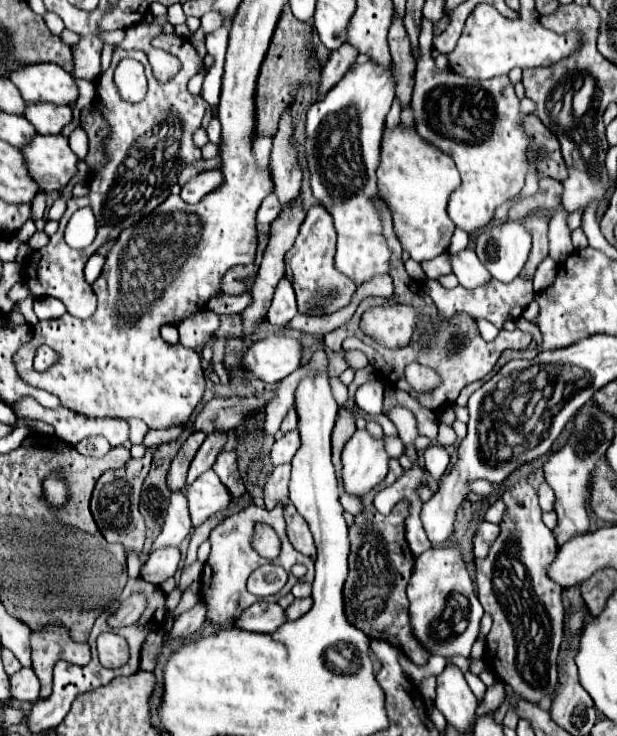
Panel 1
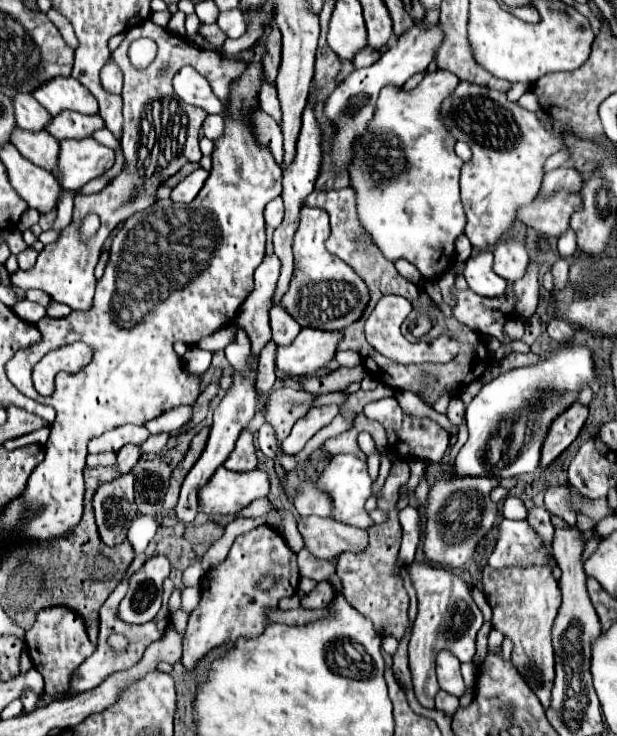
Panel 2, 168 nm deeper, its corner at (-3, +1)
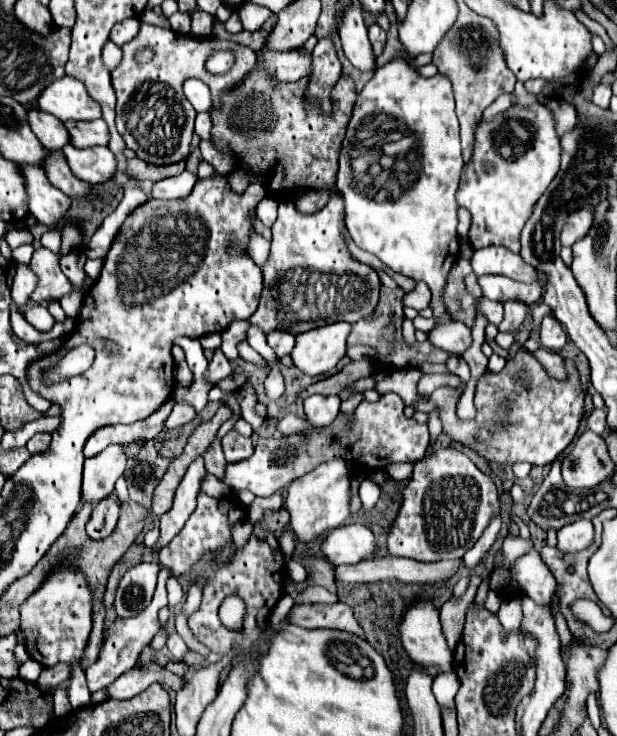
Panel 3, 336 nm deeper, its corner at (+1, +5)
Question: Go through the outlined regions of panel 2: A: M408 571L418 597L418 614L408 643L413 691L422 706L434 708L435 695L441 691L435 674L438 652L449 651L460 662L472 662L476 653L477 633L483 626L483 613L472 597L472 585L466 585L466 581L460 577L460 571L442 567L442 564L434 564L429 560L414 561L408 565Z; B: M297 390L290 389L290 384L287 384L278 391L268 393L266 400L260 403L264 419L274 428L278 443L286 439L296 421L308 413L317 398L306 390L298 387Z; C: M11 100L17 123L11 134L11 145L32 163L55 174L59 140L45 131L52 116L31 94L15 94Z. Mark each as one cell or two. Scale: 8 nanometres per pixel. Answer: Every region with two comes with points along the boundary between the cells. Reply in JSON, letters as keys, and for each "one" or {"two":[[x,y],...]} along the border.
{"A":"one","B":"one","C":{"two":[[16,126],[22,129],[44,130]]}}

